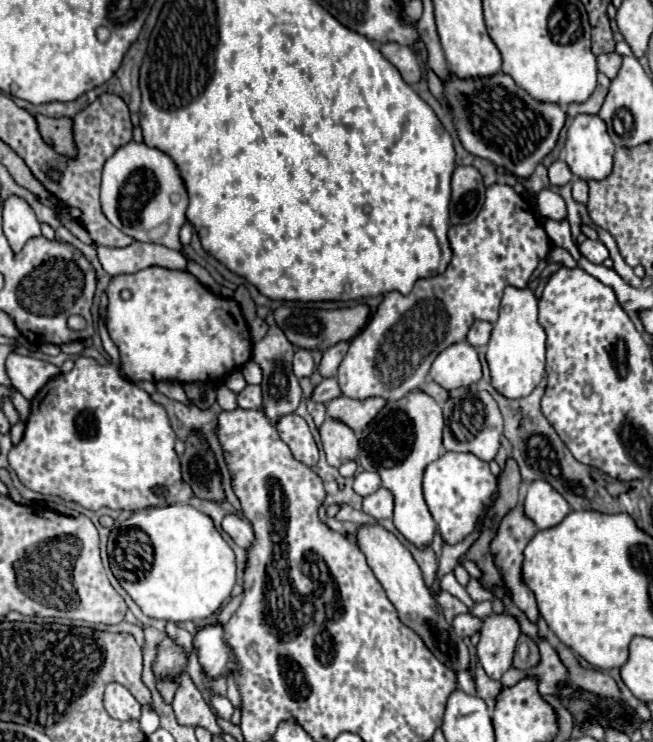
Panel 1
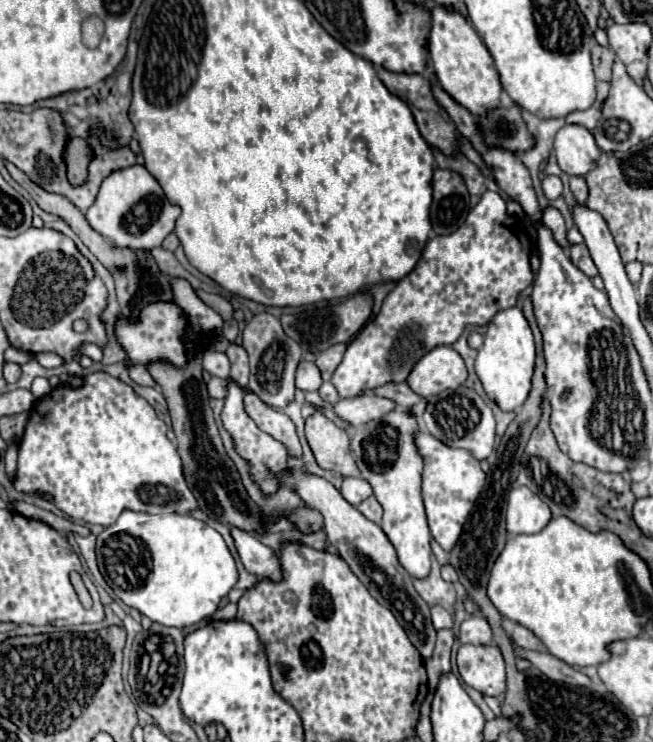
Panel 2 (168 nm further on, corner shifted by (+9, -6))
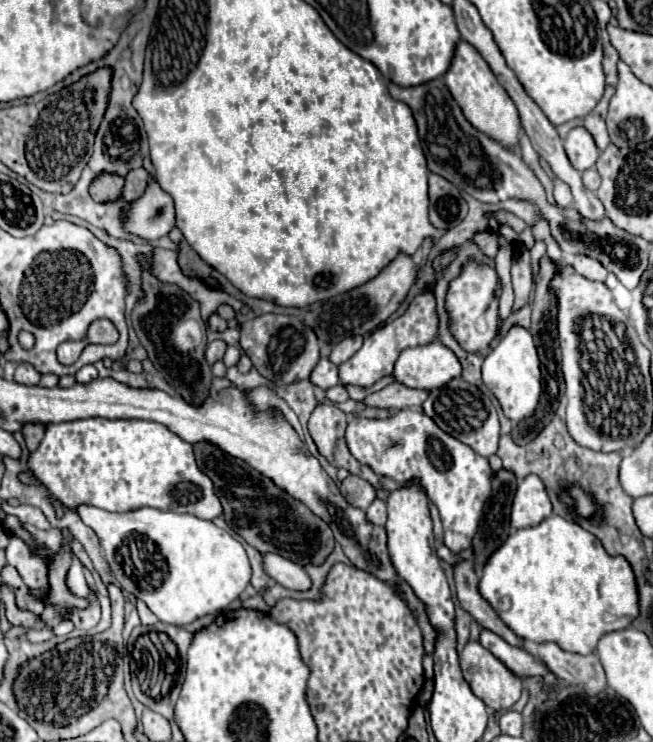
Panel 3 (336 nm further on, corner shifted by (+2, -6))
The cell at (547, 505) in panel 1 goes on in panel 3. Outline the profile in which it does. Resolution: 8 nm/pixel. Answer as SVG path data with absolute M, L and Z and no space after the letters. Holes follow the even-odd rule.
M534 474L526 476L514 494L510 524L514 528L526 528L540 524L546 516L552 514L552 504L546 494L542 480Z

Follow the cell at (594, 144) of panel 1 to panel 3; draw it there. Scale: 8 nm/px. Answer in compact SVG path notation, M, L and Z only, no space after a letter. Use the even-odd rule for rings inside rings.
M582 126L570 130L568 138L564 140L564 148L566 148L566 154L568 154L570 162L572 162L572 166L576 170L580 170L580 172L592 168L598 154L600 154L596 144L594 144L592 134Z

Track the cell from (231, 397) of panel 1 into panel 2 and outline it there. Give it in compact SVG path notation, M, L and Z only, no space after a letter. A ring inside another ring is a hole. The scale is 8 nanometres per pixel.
M211 378L209 384L207 384L209 396L211 396L211 398L225 398L225 394L227 394L225 386L227 386L227 382L225 382L223 378Z

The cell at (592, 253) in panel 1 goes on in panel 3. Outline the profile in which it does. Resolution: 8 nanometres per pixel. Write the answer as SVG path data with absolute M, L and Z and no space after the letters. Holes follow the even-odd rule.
M576 256L572 266L580 276L594 280L594 282L604 282L606 276L608 276L608 270L598 260L592 260L592 258L586 258L586 256Z

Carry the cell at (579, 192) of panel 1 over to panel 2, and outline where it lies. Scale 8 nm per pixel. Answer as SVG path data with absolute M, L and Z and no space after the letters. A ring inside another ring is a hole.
M573 176L569 180L569 188L571 188L571 192L573 192L573 196L575 196L577 202L585 202L587 200L587 184L585 184L585 178Z

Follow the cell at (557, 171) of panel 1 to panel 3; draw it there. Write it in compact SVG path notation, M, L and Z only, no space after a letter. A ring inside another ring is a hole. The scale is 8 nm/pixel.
M554 180L554 198L558 206L572 206L572 194L570 194L570 186L566 186L566 182L562 180Z

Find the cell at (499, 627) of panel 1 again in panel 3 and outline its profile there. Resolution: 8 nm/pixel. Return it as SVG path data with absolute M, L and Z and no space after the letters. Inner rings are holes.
M468 642L460 654L460 668L464 674L464 680L470 684L472 692L492 710L508 710L522 694L522 682L516 678L490 650L486 650L480 642Z

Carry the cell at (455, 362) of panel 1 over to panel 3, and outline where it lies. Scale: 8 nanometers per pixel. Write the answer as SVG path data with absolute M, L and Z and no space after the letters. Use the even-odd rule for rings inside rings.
M430 342L424 346L404 350L394 364L394 380L408 388L434 390L458 378L462 366L454 352L440 342Z

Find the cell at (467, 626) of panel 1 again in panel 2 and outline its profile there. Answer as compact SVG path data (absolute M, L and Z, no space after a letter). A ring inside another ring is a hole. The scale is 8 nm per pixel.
M475 614L463 620L457 638L461 644L491 644L493 642L489 622L481 614Z

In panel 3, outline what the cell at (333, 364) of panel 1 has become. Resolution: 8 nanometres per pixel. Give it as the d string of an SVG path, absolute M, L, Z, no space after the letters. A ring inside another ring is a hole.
M354 336L354 338L344 338L342 342L338 342L336 346L334 346L334 350L330 352L330 360L334 362L334 364L342 364L342 362L346 362L358 348L362 346L362 336Z

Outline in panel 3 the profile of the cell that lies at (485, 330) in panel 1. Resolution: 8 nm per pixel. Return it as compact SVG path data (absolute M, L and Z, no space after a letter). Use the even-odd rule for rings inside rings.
M468 262L462 266L460 276L450 280L446 292L446 314L448 326L456 342L466 352L482 352L490 346L498 328L498 298L502 294L502 284L496 268L488 264Z

